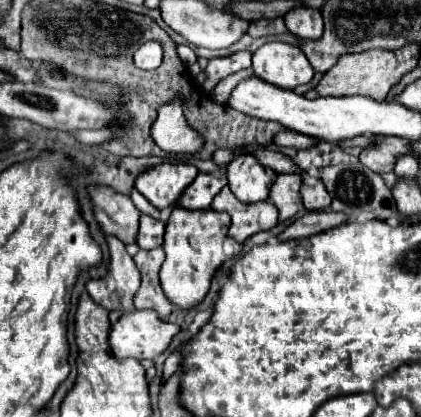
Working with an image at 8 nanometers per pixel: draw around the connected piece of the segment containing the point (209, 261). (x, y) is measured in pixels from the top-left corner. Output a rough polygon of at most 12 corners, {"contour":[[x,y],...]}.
{"contour":[[176,207],[160,283],[194,309],[230,259],[230,215]]}

